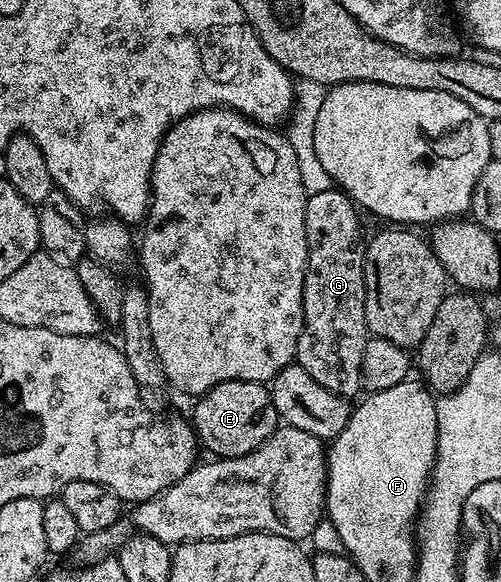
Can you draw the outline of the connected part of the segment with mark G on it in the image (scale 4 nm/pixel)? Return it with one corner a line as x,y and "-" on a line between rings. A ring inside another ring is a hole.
339,189
308,195
306,241
308,264
304,278
304,324
298,337
295,362
318,385
345,397
362,391
362,357
370,332
364,304
364,248
366,235
360,232
360,214
346,192

